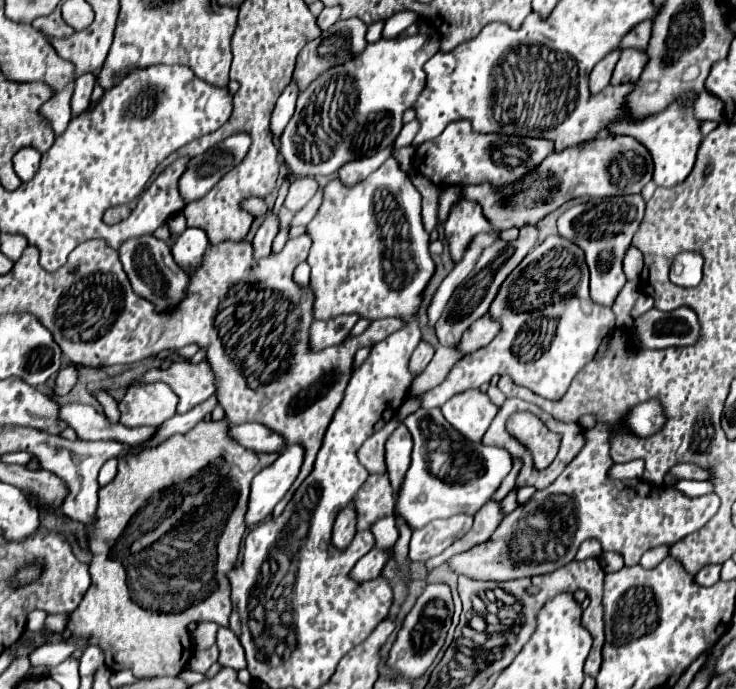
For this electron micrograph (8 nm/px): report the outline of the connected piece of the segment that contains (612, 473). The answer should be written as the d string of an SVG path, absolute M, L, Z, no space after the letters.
M636 459L625 464L613 464L609 468L609 478L611 480L631 480L635 478L642 478L645 472L645 460Z

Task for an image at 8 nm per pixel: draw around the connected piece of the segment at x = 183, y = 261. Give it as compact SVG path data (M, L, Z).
M187 228L181 236L177 236L175 244L171 246L171 254L181 270L195 272L205 258L207 252L207 234L199 228Z

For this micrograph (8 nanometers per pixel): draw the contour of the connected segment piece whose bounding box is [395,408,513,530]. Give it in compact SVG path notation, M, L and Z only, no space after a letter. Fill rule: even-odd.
M439 408L433 410L415 410L407 418L401 420L415 442L413 456L411 456L411 468L407 470L407 478L403 482L403 490L399 492L399 500L395 506L395 512L405 518L405 522L415 530L423 528L435 518L449 518L455 514L467 514L475 516L485 502L493 498L497 488L501 486L503 478L511 472L513 460L511 454L497 446L483 446L481 442L467 442L455 428L451 428L449 422L445 422ZM429 436L443 436L447 440L449 452L451 452L451 464L441 466L439 470L431 464L429 454Z

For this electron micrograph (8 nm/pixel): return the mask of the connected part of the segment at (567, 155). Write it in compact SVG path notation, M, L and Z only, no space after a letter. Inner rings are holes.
M615 136L605 140L583 142L581 146L555 152L543 160L527 178L519 180L511 190L503 190L507 204L497 204L497 194L491 192L491 186L461 186L461 196L465 200L477 200L483 206L485 218L493 228L505 230L511 226L537 224L547 214L557 210L563 202L577 196L607 198L621 194L639 194L641 188L653 178L653 160L649 150L631 136Z

